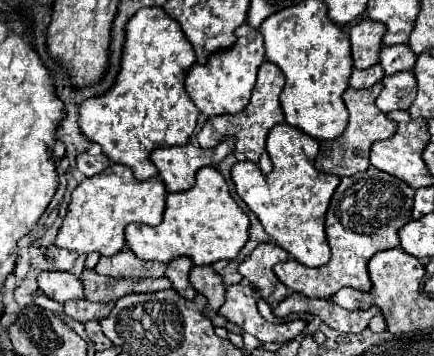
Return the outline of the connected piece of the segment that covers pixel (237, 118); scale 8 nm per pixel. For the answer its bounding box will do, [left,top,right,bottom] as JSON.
[198,60,284,174]

